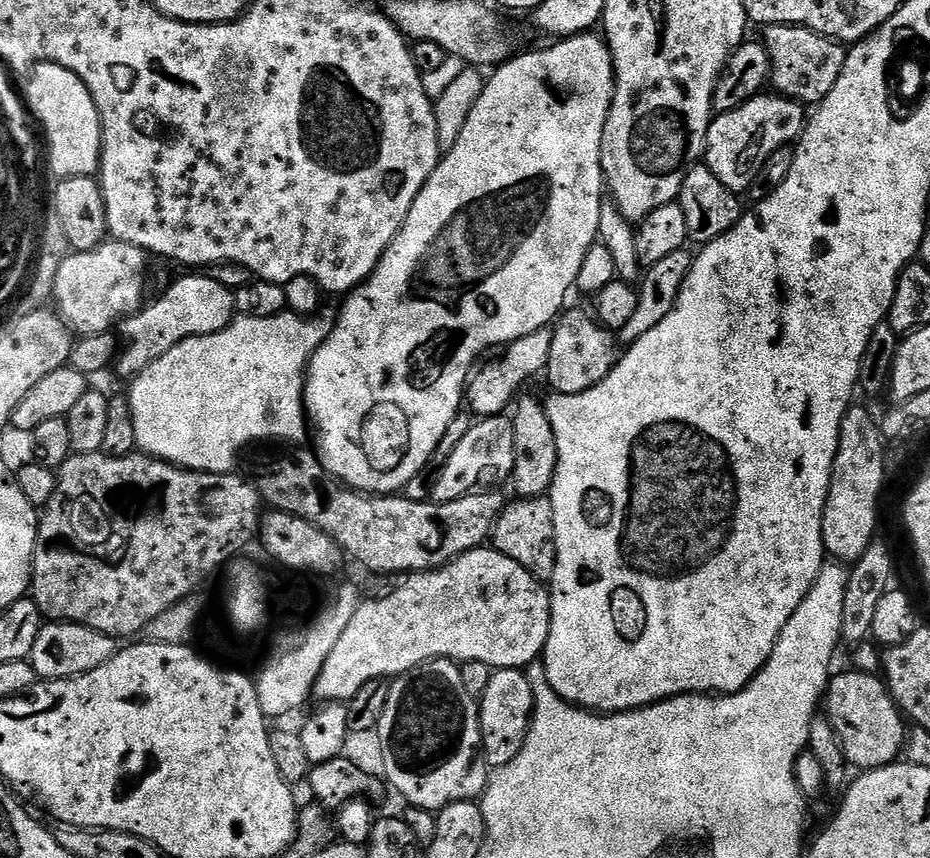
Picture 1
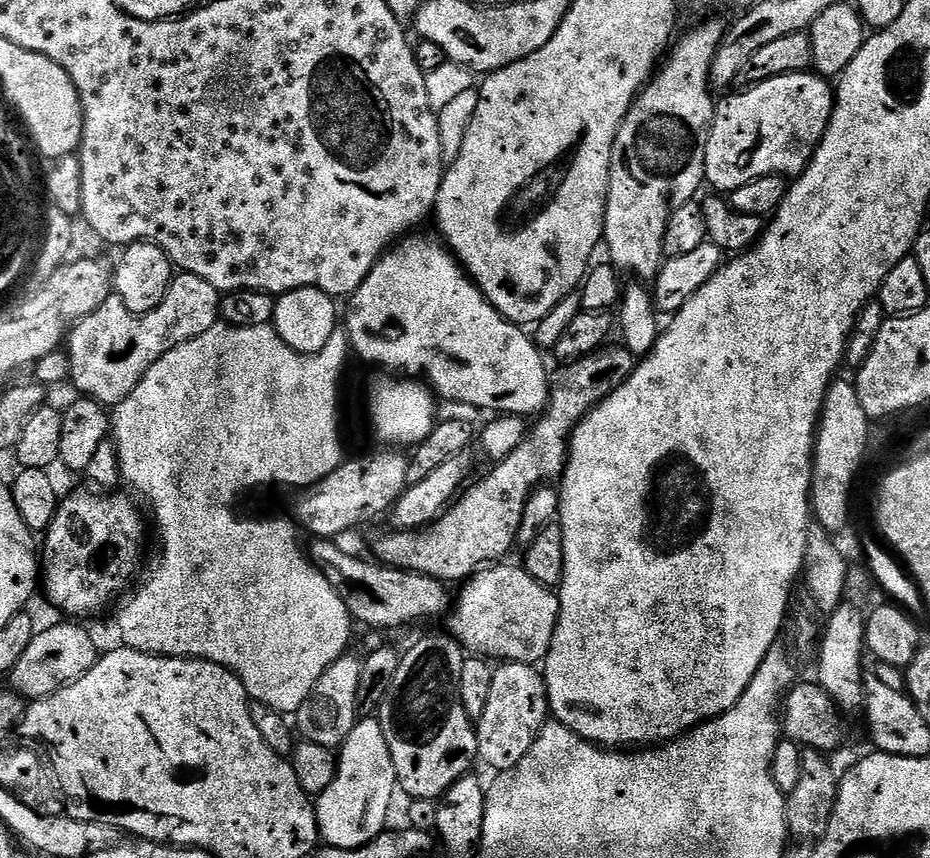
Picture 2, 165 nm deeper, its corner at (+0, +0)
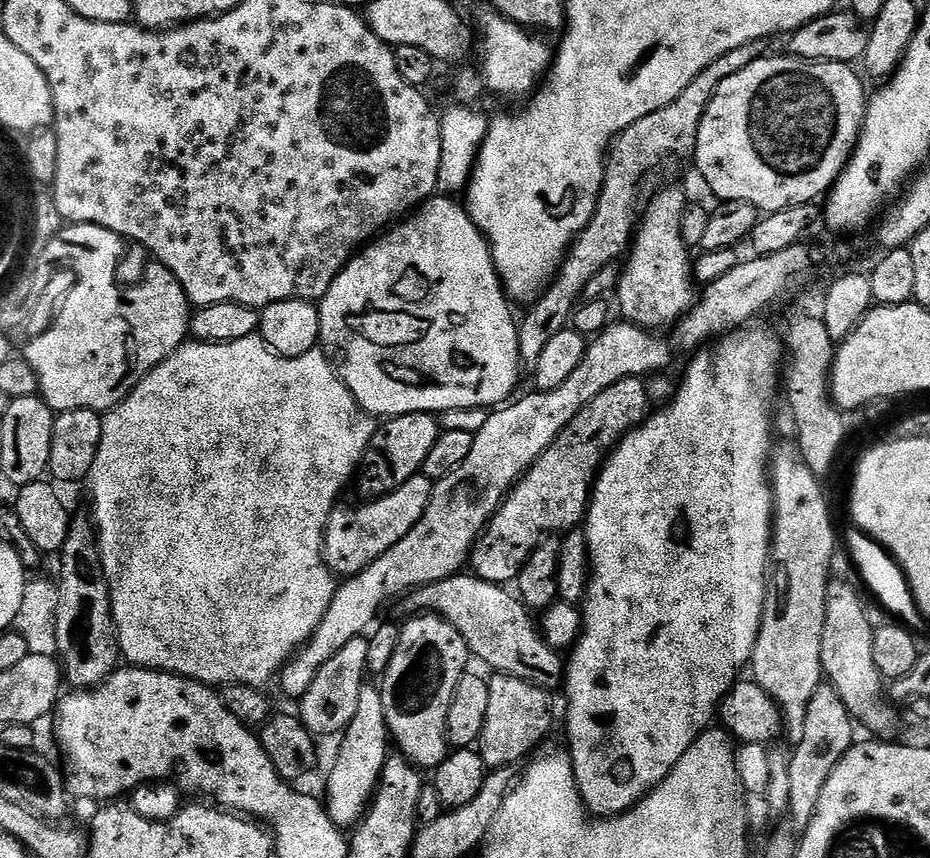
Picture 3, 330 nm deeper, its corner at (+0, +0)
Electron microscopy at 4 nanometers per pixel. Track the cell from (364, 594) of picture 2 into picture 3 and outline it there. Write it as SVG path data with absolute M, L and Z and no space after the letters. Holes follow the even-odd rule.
M457 574L409 592L402 605L408 614L431 614L448 620L462 634L469 653L489 664L493 673L522 678L545 690L559 689L566 675L565 657L544 641L537 621L532 621L533 613L525 608L519 595L511 596L508 591L477 576Z

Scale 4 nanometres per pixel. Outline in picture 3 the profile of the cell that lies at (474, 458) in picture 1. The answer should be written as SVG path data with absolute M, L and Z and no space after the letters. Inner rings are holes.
M424 475L410 478L406 486L394 490L377 500L360 502L355 508L352 504L337 503L333 508L328 525L324 531L324 561L337 577L347 578L357 576L370 562L382 558L390 546L402 542L410 530L422 518L426 506L430 502L434 491L433 481L427 480Z

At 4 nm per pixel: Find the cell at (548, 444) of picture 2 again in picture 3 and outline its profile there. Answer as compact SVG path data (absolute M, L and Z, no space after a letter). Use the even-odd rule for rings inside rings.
M639 376L622 378L622 382L614 382L614 386L602 390L602 394L598 394L598 398L594 398L594 402L587 404L577 414L574 422L570 422L570 426L566 426L560 431L558 438L554 438L552 445L528 467L524 477L508 492L508 497L501 502L499 510L493 514L488 527L485 528L472 548L471 575L491 584L511 585L511 580L513 583L519 577L520 571L528 565L529 560L537 555L536 547L547 536L552 536L555 532L567 534L579 529L585 523L596 477L603 468L605 460L608 459L612 449L633 428L639 428L644 423L649 412L648 386Z

